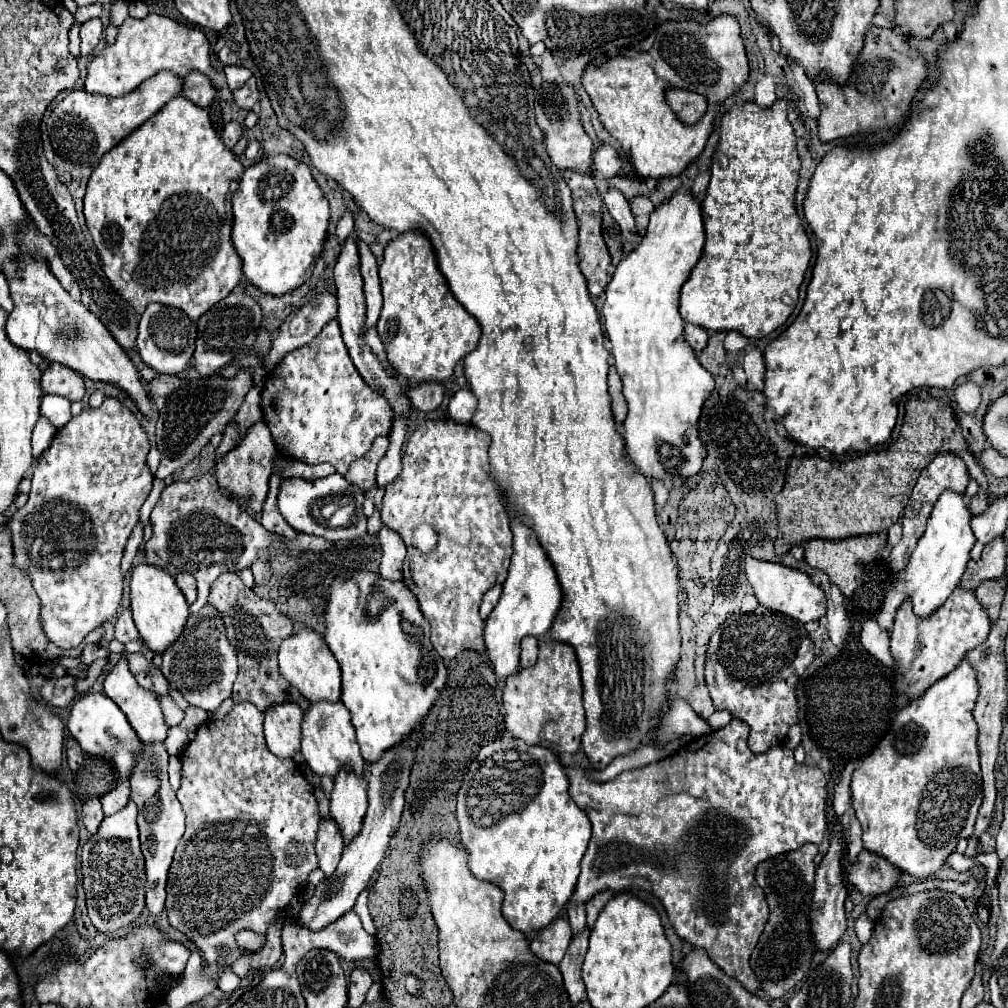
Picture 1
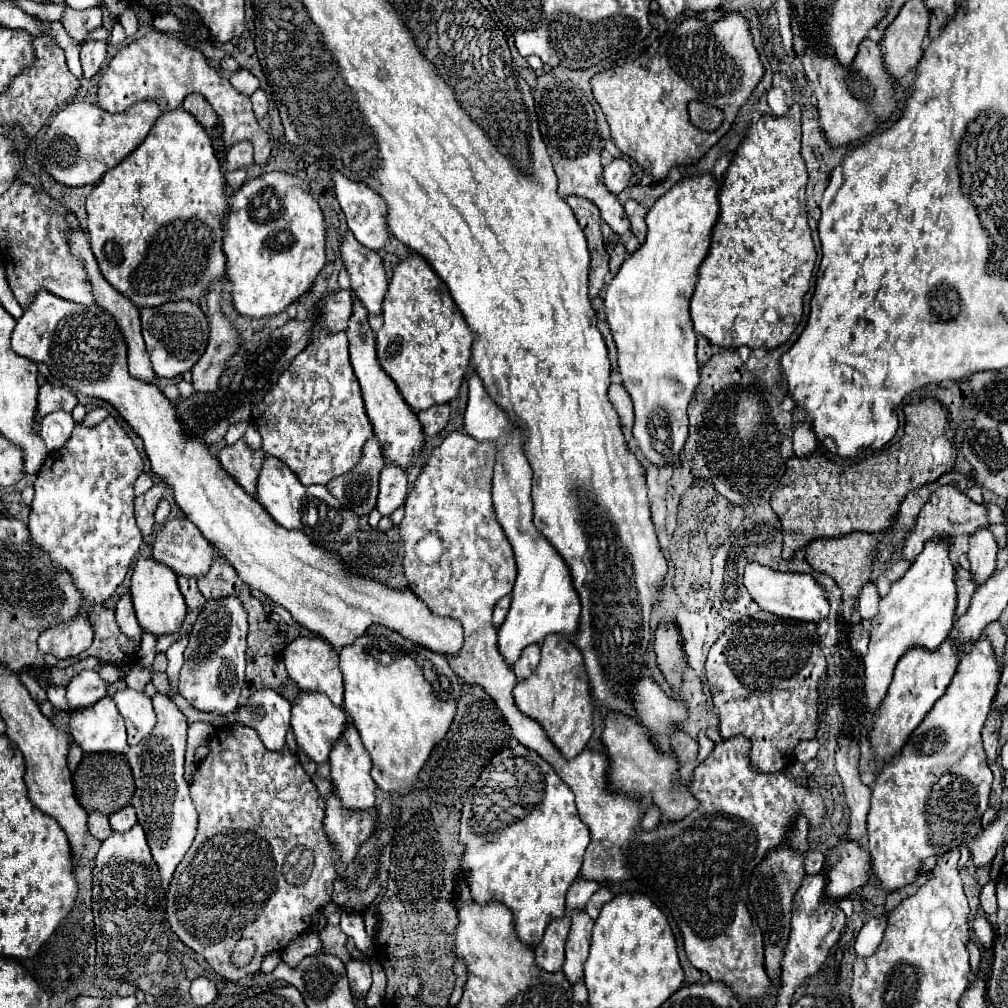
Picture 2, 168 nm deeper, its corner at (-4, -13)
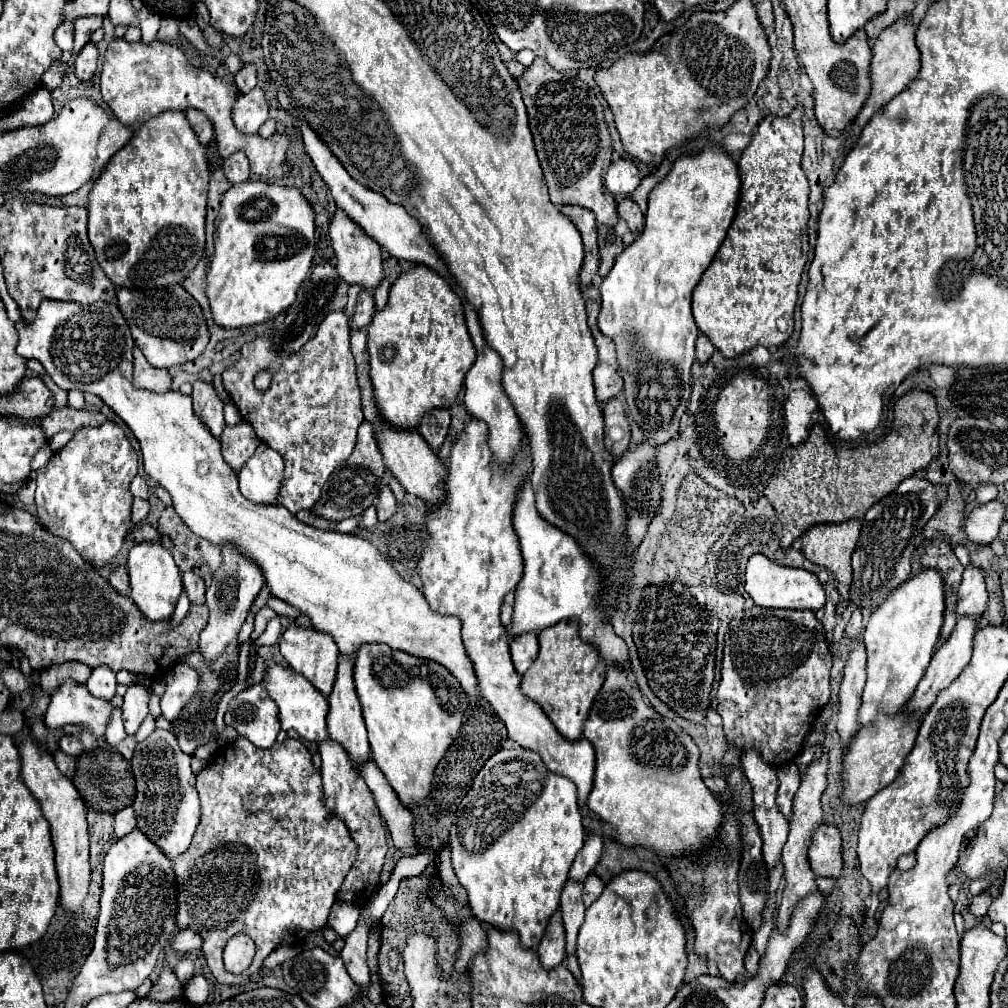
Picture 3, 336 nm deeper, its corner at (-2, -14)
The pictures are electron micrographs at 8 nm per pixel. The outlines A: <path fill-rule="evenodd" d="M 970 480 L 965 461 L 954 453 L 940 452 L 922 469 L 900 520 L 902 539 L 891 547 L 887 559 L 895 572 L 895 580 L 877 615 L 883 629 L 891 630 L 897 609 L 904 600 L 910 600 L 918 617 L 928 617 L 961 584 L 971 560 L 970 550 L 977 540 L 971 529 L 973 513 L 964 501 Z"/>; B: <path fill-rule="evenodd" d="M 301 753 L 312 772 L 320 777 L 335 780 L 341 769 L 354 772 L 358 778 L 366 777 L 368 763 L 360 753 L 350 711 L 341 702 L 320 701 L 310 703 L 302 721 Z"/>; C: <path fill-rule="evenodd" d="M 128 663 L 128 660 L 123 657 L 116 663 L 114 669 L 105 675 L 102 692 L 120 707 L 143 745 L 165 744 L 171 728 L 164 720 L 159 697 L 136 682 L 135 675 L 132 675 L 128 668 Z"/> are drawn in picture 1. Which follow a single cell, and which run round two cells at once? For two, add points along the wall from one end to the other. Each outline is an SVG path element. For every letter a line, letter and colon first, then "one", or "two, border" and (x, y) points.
A: two, border (963, 494), (947, 488), (937, 497), (909, 560), (900, 571), (895, 572)
B: one
C: one

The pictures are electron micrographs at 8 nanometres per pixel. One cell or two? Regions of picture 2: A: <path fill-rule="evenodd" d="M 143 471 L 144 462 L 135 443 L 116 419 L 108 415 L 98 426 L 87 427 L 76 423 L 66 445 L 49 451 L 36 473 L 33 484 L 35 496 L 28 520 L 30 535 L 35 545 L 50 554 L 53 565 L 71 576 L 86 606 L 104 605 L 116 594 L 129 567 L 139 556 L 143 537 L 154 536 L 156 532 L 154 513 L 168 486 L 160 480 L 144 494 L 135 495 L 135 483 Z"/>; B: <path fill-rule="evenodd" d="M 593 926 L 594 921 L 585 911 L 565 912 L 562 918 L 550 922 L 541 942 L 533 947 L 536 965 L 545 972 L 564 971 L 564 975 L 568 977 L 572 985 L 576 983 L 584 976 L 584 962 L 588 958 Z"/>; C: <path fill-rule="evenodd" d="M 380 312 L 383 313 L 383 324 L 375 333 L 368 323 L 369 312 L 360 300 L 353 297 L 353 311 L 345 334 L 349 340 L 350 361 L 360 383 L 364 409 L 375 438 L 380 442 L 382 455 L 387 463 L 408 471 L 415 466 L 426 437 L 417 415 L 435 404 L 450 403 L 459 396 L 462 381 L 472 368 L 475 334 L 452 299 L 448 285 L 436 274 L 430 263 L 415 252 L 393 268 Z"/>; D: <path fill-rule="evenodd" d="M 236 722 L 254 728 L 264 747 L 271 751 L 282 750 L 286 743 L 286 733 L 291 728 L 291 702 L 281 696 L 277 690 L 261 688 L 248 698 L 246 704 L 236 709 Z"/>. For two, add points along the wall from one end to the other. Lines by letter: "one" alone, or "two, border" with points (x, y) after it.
A: two, border (136, 495), (133, 499), (133, 513), (137, 527), (143, 536)
B: two, border (571, 913), (570, 925), (564, 942), (562, 970)
C: two, border (375, 333), (376, 358), (379, 366), (394, 382), (401, 398), (417, 414)
D: one

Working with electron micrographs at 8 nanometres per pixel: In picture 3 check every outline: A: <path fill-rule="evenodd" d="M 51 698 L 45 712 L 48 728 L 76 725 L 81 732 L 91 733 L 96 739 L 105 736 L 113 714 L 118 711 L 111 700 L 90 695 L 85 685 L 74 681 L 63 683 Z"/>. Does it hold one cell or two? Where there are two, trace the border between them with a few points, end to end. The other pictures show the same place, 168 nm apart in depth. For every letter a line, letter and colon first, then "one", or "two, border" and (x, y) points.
A: one

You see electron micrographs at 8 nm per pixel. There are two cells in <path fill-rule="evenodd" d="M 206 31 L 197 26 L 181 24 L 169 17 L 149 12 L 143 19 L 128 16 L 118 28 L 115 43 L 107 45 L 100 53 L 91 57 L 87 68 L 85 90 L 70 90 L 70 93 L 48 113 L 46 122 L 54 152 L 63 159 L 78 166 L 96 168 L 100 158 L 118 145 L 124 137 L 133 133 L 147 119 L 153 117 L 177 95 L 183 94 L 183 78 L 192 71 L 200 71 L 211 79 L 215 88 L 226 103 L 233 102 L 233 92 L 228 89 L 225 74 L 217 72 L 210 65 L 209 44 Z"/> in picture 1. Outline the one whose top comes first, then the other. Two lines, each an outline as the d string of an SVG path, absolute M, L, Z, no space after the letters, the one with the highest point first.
M149 12L143 19L128 16L118 28L115 43L107 45L100 53L91 57L87 68L85 91L106 97L119 97L133 91L149 77L159 71L168 70L181 79L192 71L200 71L211 79L226 103L233 102L233 92L228 89L225 74L210 65L209 44L206 31L197 26L181 24L169 17Z
M162 70L145 79L134 89L119 97L106 97L85 90L70 93L48 113L46 122L54 152L78 166L96 168L100 158L133 133L147 119L153 117L177 95L183 94L183 80L178 75Z

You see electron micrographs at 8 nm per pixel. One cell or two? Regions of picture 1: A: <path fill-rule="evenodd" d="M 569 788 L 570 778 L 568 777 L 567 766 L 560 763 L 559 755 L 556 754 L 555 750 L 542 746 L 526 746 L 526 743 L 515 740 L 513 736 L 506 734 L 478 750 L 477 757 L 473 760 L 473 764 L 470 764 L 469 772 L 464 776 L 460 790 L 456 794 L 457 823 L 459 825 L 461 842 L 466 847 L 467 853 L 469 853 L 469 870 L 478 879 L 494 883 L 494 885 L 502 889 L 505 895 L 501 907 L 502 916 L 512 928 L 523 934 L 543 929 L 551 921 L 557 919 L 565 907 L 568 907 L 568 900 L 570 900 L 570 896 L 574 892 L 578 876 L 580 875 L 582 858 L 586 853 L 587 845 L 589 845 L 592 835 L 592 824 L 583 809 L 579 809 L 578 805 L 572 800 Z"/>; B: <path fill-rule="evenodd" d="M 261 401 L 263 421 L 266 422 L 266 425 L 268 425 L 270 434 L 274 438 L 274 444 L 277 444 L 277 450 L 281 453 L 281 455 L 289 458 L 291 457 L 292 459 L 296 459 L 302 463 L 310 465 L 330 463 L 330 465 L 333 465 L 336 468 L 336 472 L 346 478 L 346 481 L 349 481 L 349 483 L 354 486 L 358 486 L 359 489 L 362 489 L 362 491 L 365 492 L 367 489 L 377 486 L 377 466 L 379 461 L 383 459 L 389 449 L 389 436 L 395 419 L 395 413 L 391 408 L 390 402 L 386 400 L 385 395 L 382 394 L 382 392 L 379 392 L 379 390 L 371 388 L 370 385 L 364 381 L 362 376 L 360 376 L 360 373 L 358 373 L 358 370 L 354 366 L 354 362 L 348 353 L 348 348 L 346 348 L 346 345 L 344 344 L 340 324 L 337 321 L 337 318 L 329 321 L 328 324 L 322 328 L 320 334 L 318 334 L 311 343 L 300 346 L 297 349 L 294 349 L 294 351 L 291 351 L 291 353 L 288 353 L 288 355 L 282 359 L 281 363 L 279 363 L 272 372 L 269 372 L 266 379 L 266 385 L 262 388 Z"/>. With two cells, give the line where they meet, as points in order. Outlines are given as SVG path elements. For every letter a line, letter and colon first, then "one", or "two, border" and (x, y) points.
A: one
B: two, border (388, 436), (378, 436), (371, 443), (369, 449), (347, 468), (343, 476)

